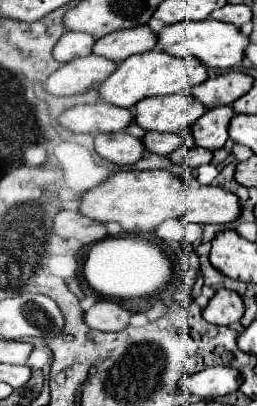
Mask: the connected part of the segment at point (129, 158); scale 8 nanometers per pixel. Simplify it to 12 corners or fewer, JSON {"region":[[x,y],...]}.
{"region":[[118,131],[94,139],[96,153],[116,165],[144,155],[140,139]]}

